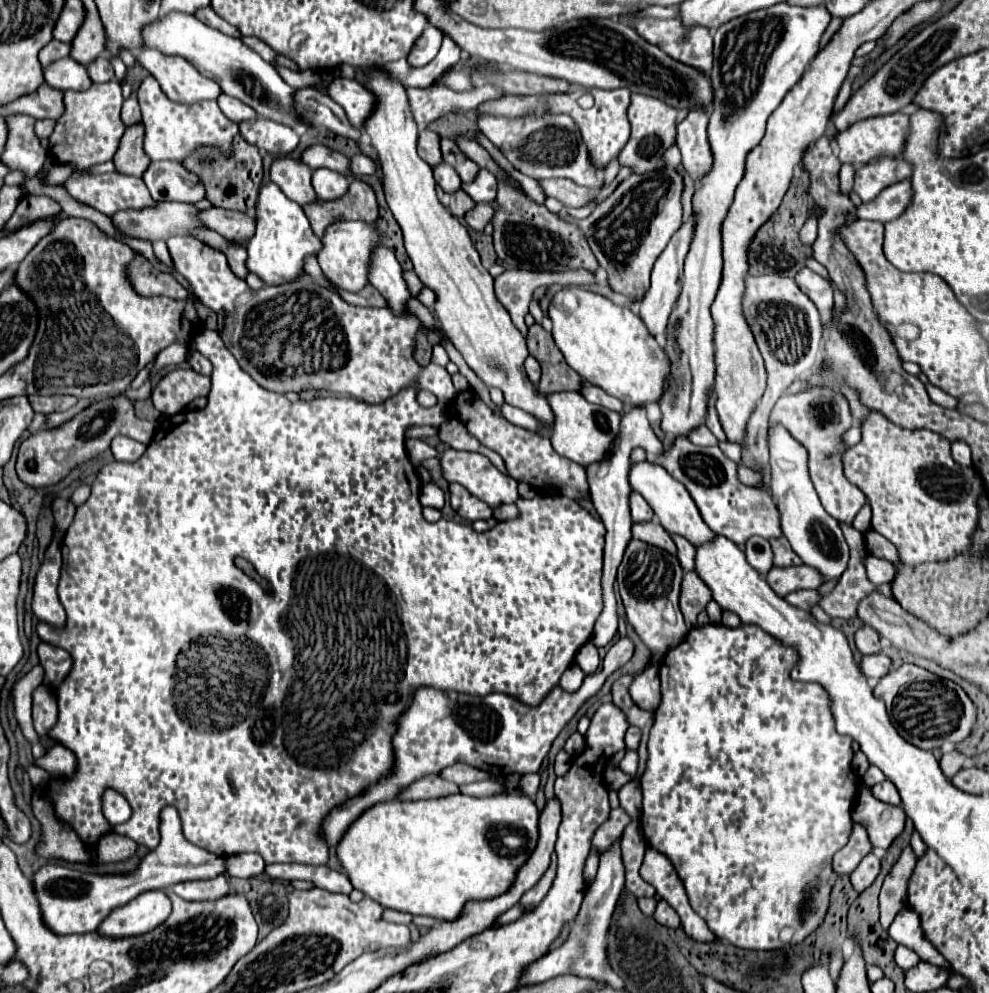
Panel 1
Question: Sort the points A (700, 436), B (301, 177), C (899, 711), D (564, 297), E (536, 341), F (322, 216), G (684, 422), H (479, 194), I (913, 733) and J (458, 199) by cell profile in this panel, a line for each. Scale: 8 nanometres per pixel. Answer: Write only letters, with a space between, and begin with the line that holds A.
A
B
C I
D
E
F
G
H
J

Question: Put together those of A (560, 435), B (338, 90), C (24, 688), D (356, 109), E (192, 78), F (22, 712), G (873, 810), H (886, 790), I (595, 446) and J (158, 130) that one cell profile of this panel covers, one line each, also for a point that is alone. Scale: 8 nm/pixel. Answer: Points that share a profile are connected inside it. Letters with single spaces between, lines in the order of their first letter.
A I
B D
C F
E
G
H
J

